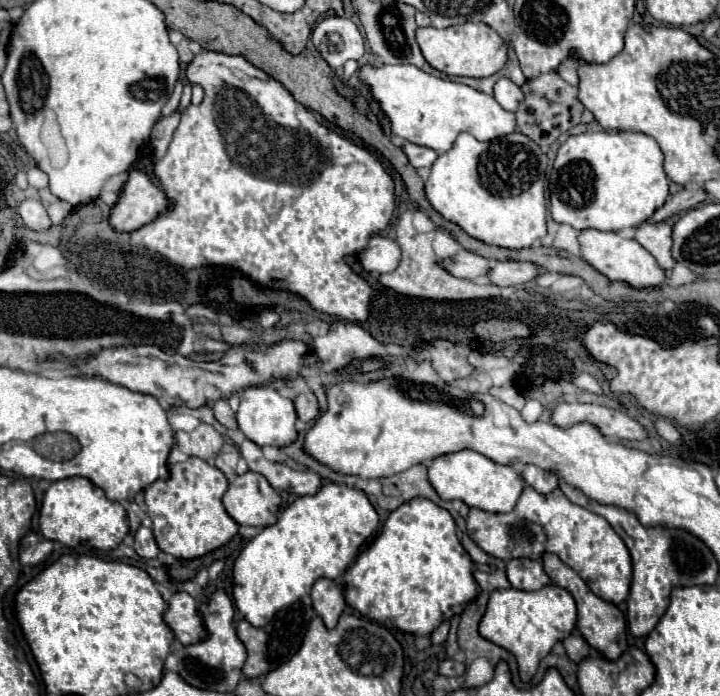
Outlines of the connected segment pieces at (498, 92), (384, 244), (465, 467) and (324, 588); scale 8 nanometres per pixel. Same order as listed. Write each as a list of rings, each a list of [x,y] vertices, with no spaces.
[[[502,77],[496,85],[494,85],[494,99],[506,109],[506,111],[516,111],[518,105],[522,103],[522,89],[518,85],[514,85],[508,77]]]
[[[374,235],[368,247],[360,253],[360,263],[368,273],[388,273],[400,263],[400,247],[394,239]]]
[[[470,449],[448,453],[432,459],[432,465],[428,467],[428,479],[430,485],[436,489],[436,493],[444,501],[460,499],[468,507],[476,507],[490,513],[508,513],[514,509],[524,485],[518,477],[518,471],[510,465],[494,465],[488,457],[482,457],[480,453],[474,453]]]
[[[318,579],[312,587],[312,607],[322,617],[328,629],[334,629],[338,617],[346,609],[346,601],[342,597],[342,587],[332,579]]]

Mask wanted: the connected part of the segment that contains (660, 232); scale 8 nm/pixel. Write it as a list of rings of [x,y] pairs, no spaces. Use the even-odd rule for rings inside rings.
[[[664,221],[660,223],[642,223],[634,229],[632,235],[656,261],[662,269],[672,269],[674,259],[670,257],[672,245],[672,227]]]

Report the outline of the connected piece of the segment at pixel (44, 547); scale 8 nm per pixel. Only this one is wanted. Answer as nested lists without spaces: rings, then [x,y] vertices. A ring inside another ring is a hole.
[[[84,477],[60,479],[46,489],[40,505],[40,531],[44,537],[40,533],[28,533],[20,541],[20,563],[42,565],[52,553],[52,541],[60,541],[68,547],[84,543],[102,551],[110,551],[122,543],[122,539],[128,535],[128,529],[130,527],[124,507],[116,501],[110,501],[102,489],[98,489]]]

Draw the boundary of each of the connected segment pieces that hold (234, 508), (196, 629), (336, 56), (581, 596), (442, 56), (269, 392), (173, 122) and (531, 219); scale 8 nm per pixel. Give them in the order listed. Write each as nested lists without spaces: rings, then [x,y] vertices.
[[[244,473],[234,477],[228,491],[222,497],[226,513],[238,525],[268,527],[278,521],[280,495],[260,473]]]
[[[174,593],[174,597],[168,601],[164,621],[172,627],[176,639],[182,645],[192,645],[206,639],[206,629],[198,603],[188,593]]]
[[[328,17],[318,23],[312,31],[312,43],[332,69],[342,67],[350,59],[358,61],[366,53],[364,37],[354,21],[346,17]]]
[[[552,553],[542,555],[542,565],[544,565],[544,571],[548,573],[548,577],[552,579],[552,583],[568,589],[570,595],[574,597],[576,607],[578,607],[578,631],[584,635],[584,639],[590,643],[590,647],[596,649],[598,653],[602,653],[606,659],[612,659],[612,661],[618,659],[628,647],[626,617],[622,623],[622,611],[616,605],[606,603],[600,597],[596,597],[594,593],[590,593],[588,585],[582,581],[582,577],[578,577],[578,573],[574,573],[574,569],[570,569],[566,563],[562,563]]]
[[[462,23],[462,25],[452,25],[444,29],[436,27],[424,27],[416,29],[416,41],[426,57],[426,61],[446,73],[446,75],[464,75],[464,77],[490,77],[498,73],[504,63],[506,63],[506,43],[502,37],[488,27],[486,23]]]
[[[248,387],[242,395],[236,419],[238,419],[238,427],[242,429],[242,433],[256,445],[284,447],[292,443],[298,435],[296,425],[294,425],[296,423],[294,403],[270,387]]]
[[[176,111],[170,117],[162,117],[154,125],[154,129],[152,129],[152,145],[156,149],[154,151],[156,153],[156,159],[160,159],[166,153],[166,149],[168,149],[168,145],[172,141],[172,135],[174,135],[174,131],[178,127],[178,123],[180,123],[180,111]]]
[[[514,131],[510,135],[484,143],[468,133],[460,133],[452,149],[438,155],[438,159],[434,161],[430,177],[426,179],[426,197],[442,217],[454,221],[472,237],[496,247],[524,249],[532,247],[536,239],[542,239],[546,235],[544,181],[546,181],[546,155],[524,133]]]

